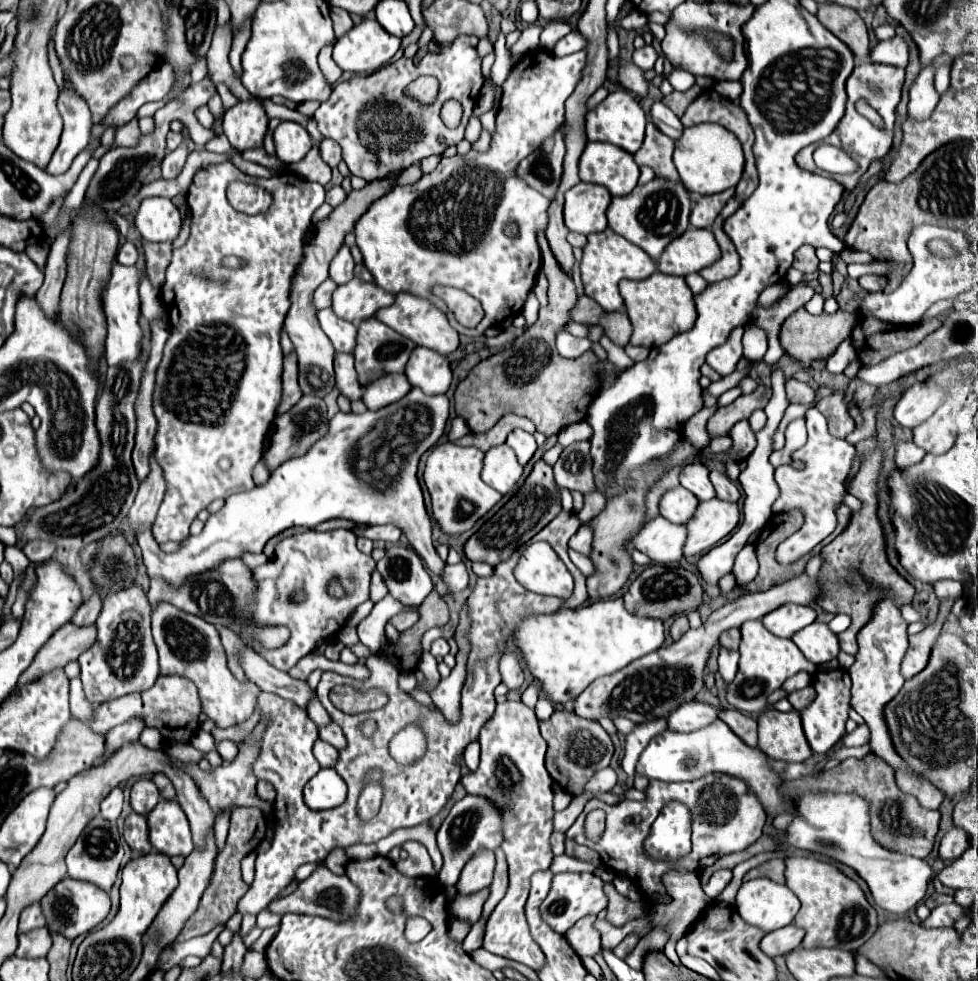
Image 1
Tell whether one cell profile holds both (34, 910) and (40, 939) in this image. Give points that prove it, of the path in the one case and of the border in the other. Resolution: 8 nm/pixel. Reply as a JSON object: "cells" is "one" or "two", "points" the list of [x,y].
{"cells":"two","points":[[18,936],[21,936],[22,934],[27,934],[29,933],[29,931],[34,931],[35,929],[45,926]]}

